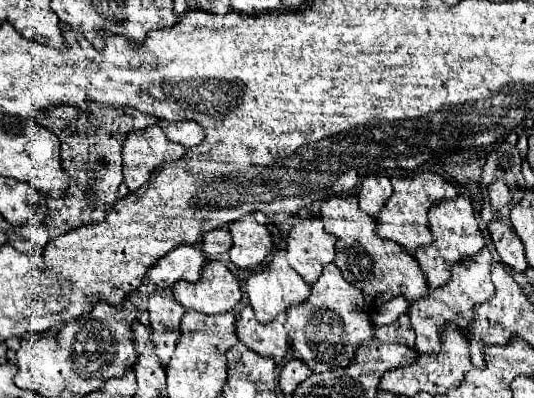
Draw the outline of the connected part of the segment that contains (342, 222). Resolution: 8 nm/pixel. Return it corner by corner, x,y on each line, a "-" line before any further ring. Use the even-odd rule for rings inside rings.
335,196
323,202
321,206
321,218
325,224
325,230
337,236
337,250
335,250
335,264
341,268
343,278
357,286
363,292
363,298
371,306
381,306
387,300
395,296
405,296
405,300
411,304
423,296
427,296
429,286
425,280
423,270
419,268
419,262
405,252
397,242
381,240
377,234
377,220
359,210
357,196

